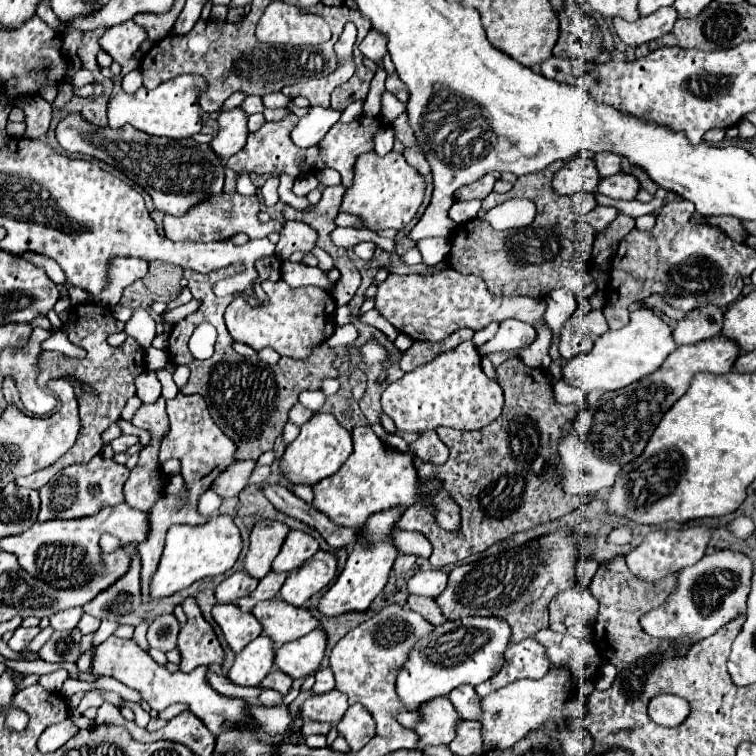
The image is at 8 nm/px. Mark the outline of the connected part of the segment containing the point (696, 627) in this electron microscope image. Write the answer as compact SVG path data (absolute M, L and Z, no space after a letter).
M725 549L705 555L695 565L679 571L677 591L671 593L661 607L645 613L641 619L641 627L653 637L677 641L679 651L685 653L689 643L713 635L729 619L745 613L745 601L751 591L751 575L753 563L739 551Z

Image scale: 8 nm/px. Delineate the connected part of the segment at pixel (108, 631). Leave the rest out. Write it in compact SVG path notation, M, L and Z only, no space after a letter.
M101 621L101 627L97 629L95 637L93 637L93 645L99 645L103 643L107 637L111 637L115 631L117 631L119 623L117 621Z

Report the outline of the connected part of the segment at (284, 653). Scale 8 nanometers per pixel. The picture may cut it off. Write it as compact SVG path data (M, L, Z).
M317 627L309 635L277 647L275 665L279 671L291 675L293 679L313 675L319 669L325 647L327 647L327 633Z

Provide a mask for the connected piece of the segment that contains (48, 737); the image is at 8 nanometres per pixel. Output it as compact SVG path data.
M65 719L57 725L49 725L41 737L39 737L39 743L37 743L37 749L41 749L43 753L51 753L51 751L57 751L59 747L63 747L71 737L77 735L77 727L71 719Z

